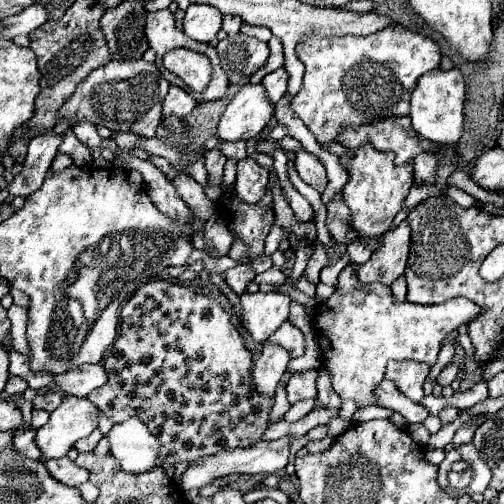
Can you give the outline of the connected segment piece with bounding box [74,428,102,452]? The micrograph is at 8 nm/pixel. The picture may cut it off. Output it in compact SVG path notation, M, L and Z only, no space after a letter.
M96 428L90 436L86 436L86 438L78 440L78 442L74 444L74 448L76 448L78 452L92 452L100 440L102 440L102 432Z

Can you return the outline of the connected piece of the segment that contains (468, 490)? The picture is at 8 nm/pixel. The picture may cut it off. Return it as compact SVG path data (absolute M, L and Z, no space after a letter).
M468 442L458 448L452 448L446 454L446 458L440 464L438 484L448 496L458 498L462 494L482 494L488 488L490 476L490 468L478 458L474 444Z

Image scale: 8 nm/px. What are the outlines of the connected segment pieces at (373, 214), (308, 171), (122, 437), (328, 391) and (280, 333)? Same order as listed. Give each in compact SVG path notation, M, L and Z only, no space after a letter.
M372 144L348 150L344 156L340 156L340 164L348 172L348 184L344 186L344 202L352 210L350 226L360 232L360 240L348 244L348 256L350 262L364 264L378 248L376 238L390 228L392 218L402 210L402 202L408 196L408 190L414 186L412 164L396 166L394 156L390 152L380 152L372 148Z
M298 150L294 154L294 162L296 162L296 170L300 174L300 178L310 184L312 188L316 188L318 192L324 192L326 184L328 184L328 178L326 178L326 168L324 164L310 152L306 150Z
M128 418L126 422L112 426L108 442L110 454L120 462L124 472L140 474L160 464L160 444L140 418Z
M318 370L318 400L324 408L330 408L330 410L338 410L340 404L342 404L342 398L334 392L332 388L332 380L330 380L330 372L328 370Z
M284 322L282 328L278 328L274 332L270 342L276 342L276 344L284 346L290 352L292 358L298 358L298 356L304 354L304 334L290 322Z

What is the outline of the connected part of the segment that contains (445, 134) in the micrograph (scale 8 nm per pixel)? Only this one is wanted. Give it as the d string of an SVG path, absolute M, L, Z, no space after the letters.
M458 68L432 70L418 80L412 92L412 102L410 102L412 128L422 138L428 138L436 144L456 144L462 136L462 120L464 120L462 108L464 108L464 80L460 70Z

